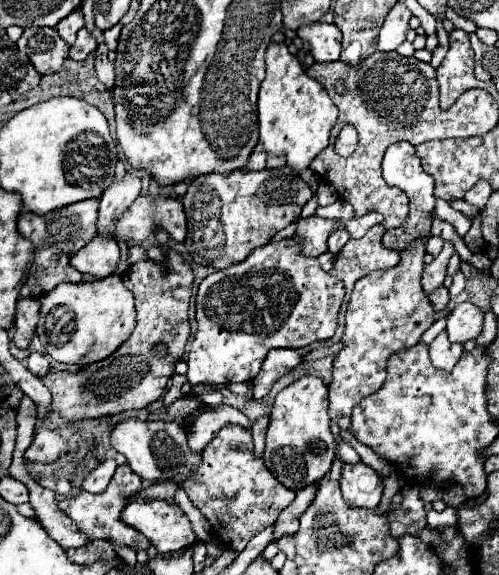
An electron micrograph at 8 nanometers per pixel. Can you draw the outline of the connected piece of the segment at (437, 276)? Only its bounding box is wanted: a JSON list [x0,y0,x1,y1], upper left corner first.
[421,242,455,296]

